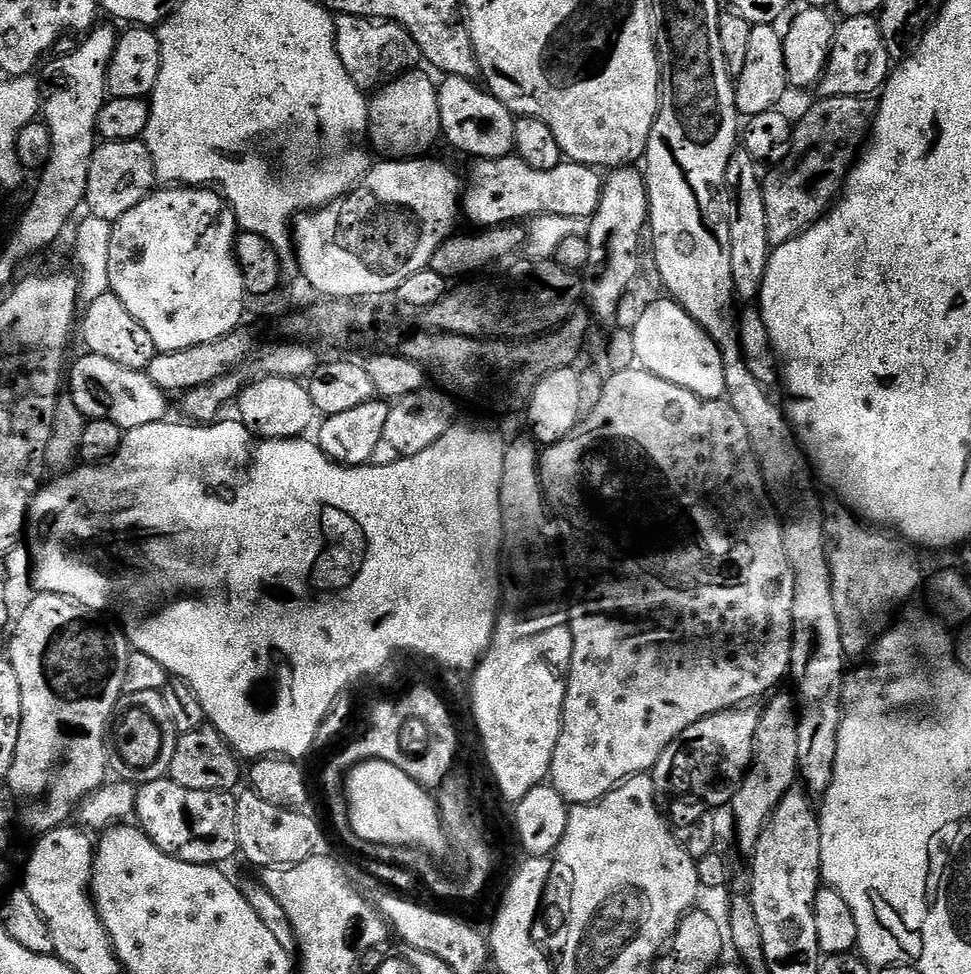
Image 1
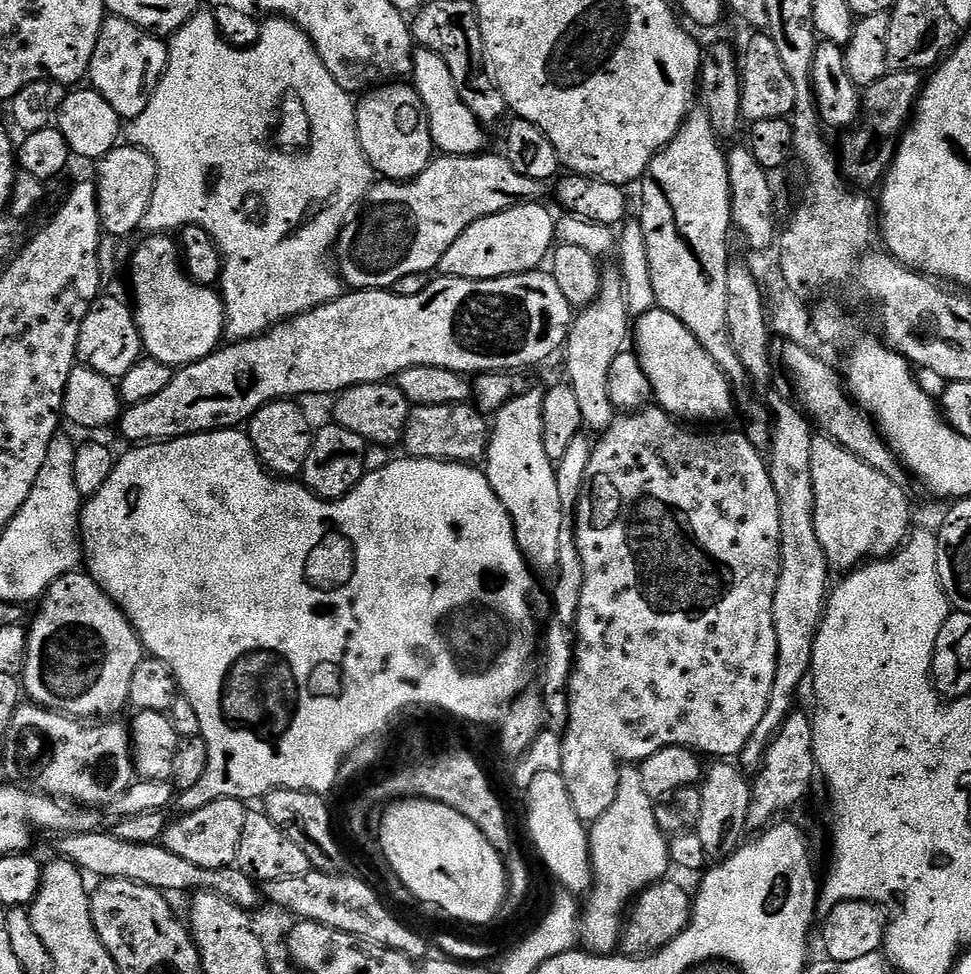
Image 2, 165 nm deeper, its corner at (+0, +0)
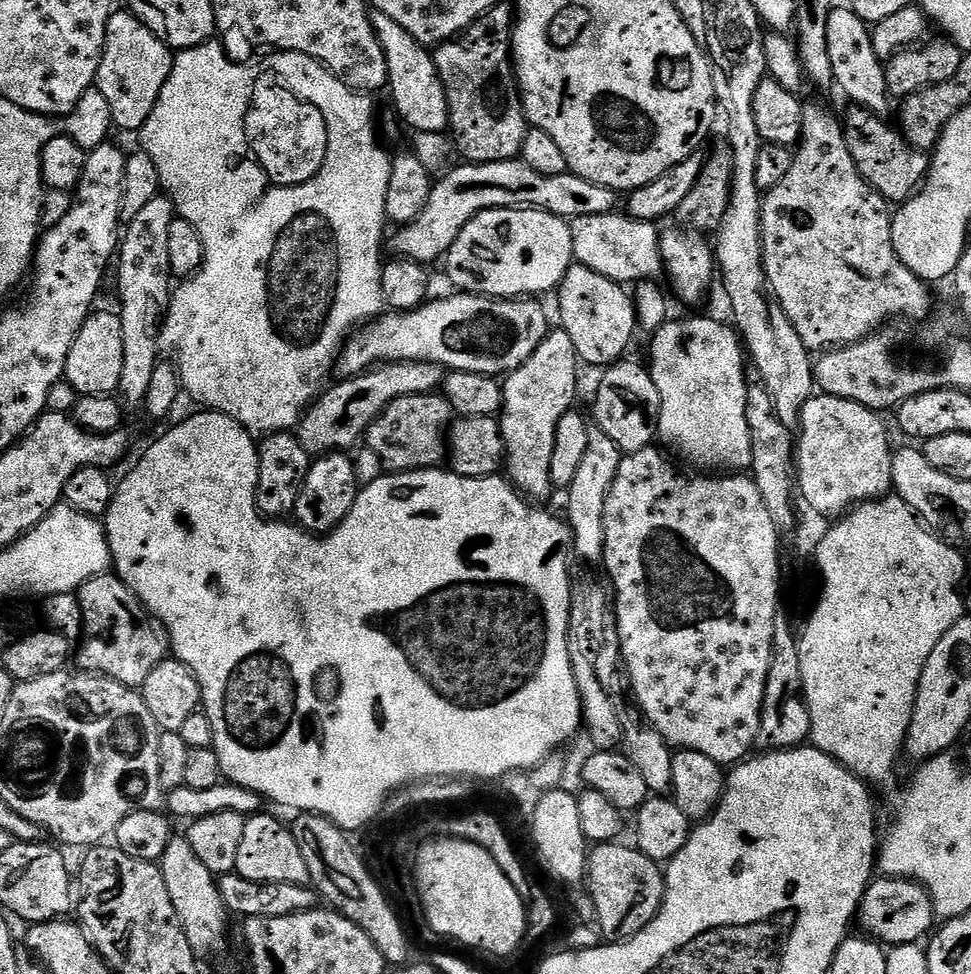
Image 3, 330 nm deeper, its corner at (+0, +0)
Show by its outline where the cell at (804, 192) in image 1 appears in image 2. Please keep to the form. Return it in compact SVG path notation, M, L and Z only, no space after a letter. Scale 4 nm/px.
M889 71L878 82L871 84L862 96L862 119L847 133L842 152L842 171L849 181L856 180L860 190L875 189L883 181L896 157L896 150L904 130L908 127L920 101L922 76L919 72Z

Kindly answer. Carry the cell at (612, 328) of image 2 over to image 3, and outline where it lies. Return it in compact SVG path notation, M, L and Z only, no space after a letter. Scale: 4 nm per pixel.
M597 428L589 429L586 453L582 456L574 481L566 490L568 500L565 517L573 551L592 564L599 565L603 561L605 494L613 484L621 459L620 448L614 446L606 434Z

